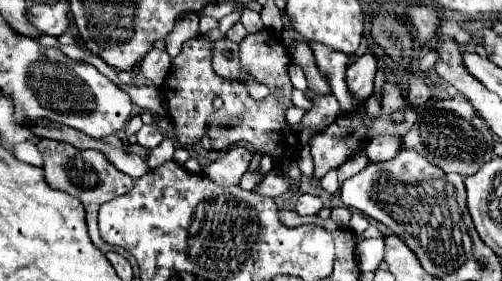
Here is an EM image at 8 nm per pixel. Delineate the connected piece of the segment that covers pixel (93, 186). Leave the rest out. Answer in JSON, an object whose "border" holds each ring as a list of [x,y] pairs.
{"border":[[[41,138],[37,142],[37,150],[43,156],[43,172],[45,172],[45,180],[51,188],[55,190],[63,190],[75,198],[79,198],[85,206],[87,212],[87,226],[89,226],[89,236],[91,242],[103,250],[115,250],[115,246],[109,246],[107,242],[101,240],[99,230],[97,230],[97,210],[101,204],[113,200],[115,196],[127,194],[133,190],[133,180],[129,176],[125,176],[123,172],[119,172],[117,168],[113,168],[113,164],[109,164],[109,160],[105,160],[105,156],[101,156],[101,152],[93,152],[93,150],[77,150],[71,144],[65,144],[61,140],[49,140],[49,138]]]}

